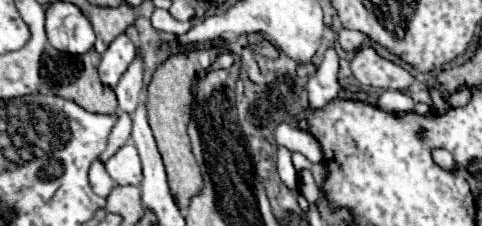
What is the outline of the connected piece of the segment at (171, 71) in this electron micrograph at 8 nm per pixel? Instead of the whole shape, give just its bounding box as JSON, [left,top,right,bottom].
[148,49,220,209]

